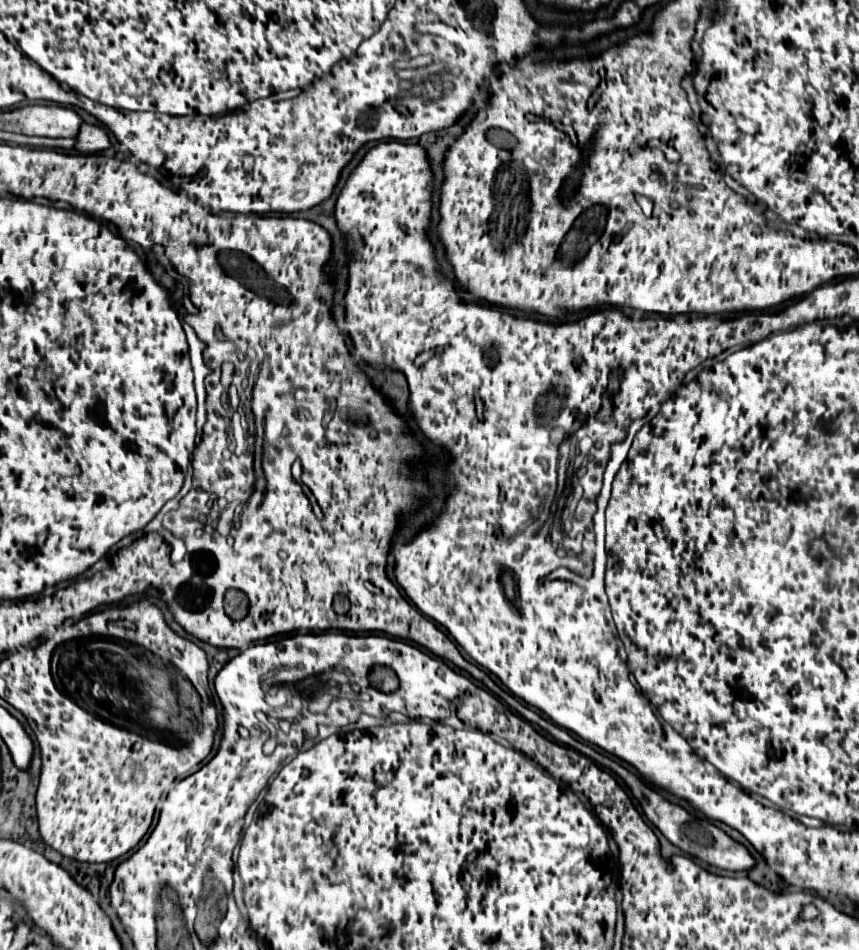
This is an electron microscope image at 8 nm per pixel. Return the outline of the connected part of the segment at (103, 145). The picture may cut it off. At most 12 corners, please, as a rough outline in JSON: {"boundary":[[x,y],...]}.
{"boundary":[[82,125],[74,149],[98,153],[110,147],[106,129]]}

